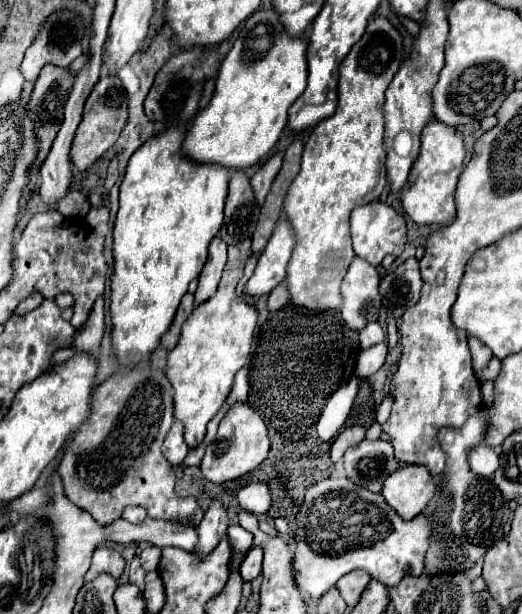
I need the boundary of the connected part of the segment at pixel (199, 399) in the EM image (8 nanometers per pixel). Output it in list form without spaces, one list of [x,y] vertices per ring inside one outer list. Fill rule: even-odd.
[[[250,239],[228,247],[228,263],[216,295],[198,305],[186,319],[180,341],[166,359],[166,377],[174,389],[174,417],[184,423],[184,441],[190,449],[196,449],[204,441],[208,421],[222,407],[232,389],[236,371],[244,367],[251,353],[258,311],[236,295],[236,285],[248,257],[252,257]]]

